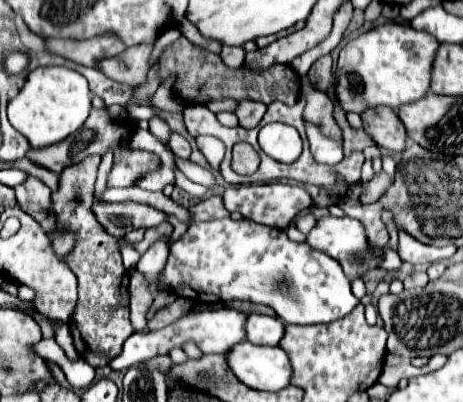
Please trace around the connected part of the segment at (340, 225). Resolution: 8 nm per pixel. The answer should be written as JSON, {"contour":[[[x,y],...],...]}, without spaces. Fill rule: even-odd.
{"contour":[[[334,215],[320,217],[316,221],[316,225],[312,227],[312,231],[306,235],[306,243],[316,251],[322,251],[322,253],[334,257],[342,265],[348,279],[358,279],[368,269],[376,269],[382,259],[382,251],[368,247],[364,227],[356,219],[350,219],[350,217],[334,217]]]}

